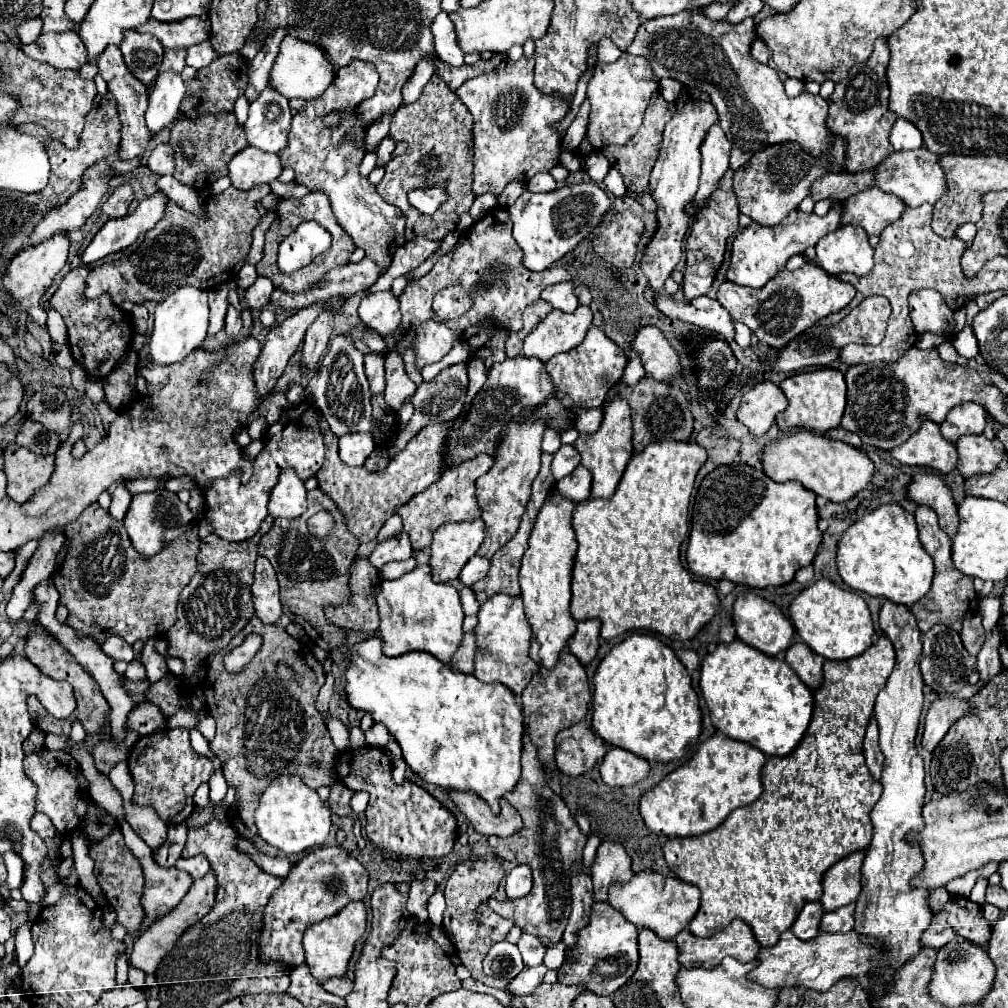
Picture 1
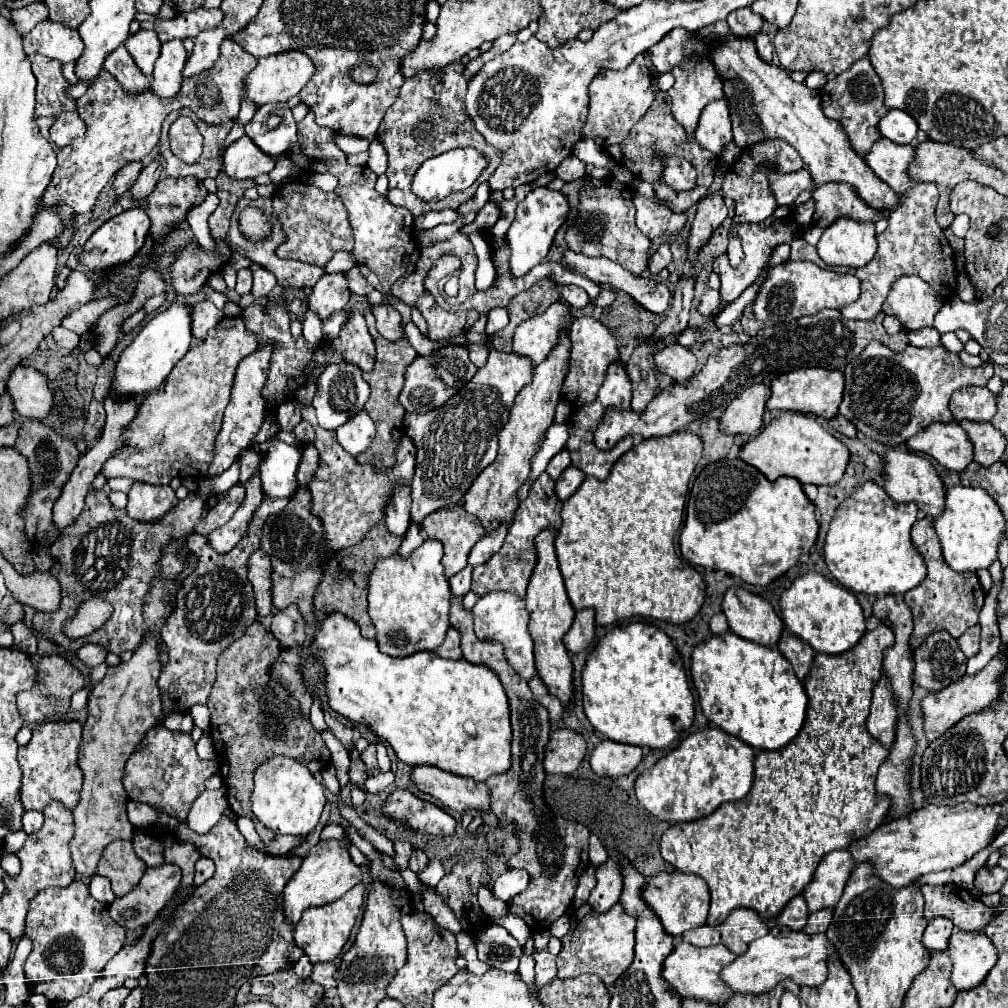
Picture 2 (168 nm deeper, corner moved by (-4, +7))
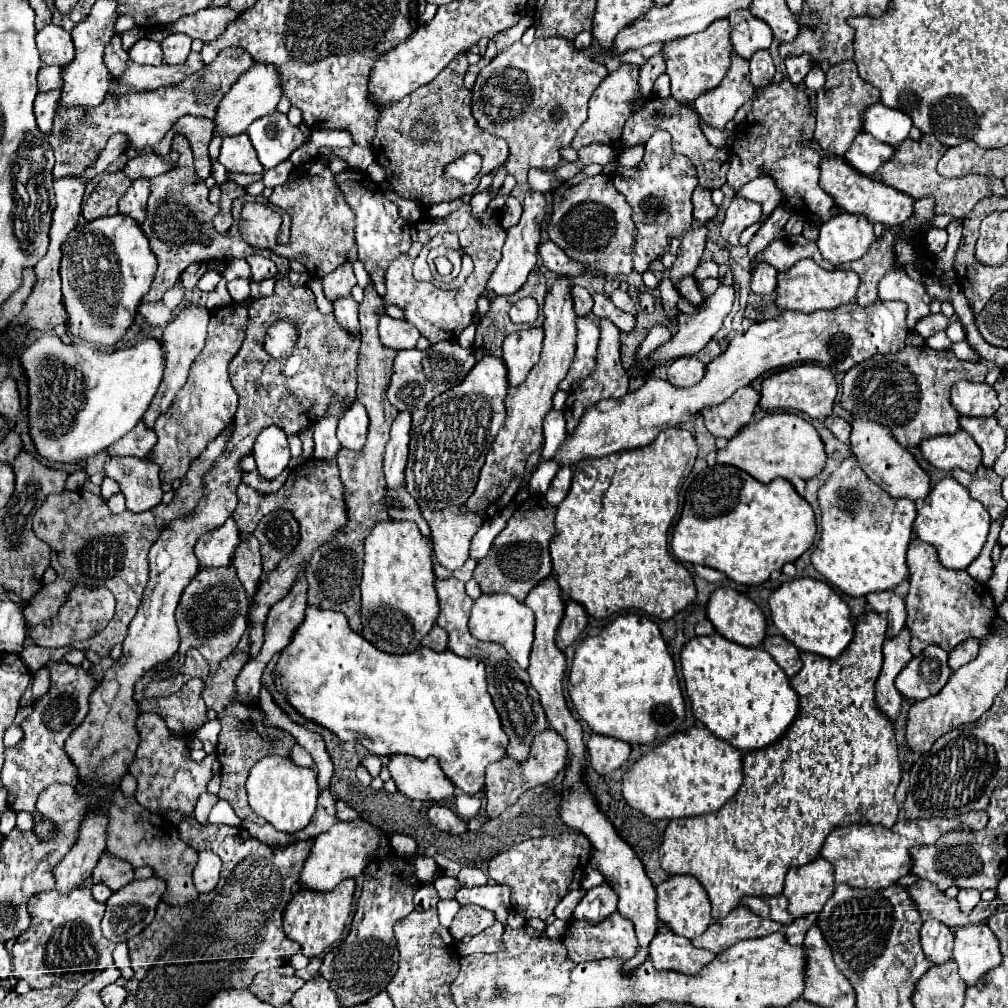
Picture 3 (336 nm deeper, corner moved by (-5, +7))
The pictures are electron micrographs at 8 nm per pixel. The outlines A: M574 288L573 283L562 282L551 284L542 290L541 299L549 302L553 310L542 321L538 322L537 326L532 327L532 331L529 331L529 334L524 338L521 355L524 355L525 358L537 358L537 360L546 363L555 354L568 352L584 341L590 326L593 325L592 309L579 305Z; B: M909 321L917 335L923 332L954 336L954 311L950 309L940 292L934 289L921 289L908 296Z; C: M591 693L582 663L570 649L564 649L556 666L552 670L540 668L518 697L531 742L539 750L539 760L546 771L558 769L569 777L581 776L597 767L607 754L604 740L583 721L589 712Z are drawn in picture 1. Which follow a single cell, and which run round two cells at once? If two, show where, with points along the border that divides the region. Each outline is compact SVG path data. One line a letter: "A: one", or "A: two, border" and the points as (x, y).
A: two, border (578, 304), (571, 312), (564, 312), (557, 308), (553, 309)
B: one
C: two, border (582, 721), (580, 720), (574, 725), (562, 729), (555, 736), (554, 763), (556, 768)

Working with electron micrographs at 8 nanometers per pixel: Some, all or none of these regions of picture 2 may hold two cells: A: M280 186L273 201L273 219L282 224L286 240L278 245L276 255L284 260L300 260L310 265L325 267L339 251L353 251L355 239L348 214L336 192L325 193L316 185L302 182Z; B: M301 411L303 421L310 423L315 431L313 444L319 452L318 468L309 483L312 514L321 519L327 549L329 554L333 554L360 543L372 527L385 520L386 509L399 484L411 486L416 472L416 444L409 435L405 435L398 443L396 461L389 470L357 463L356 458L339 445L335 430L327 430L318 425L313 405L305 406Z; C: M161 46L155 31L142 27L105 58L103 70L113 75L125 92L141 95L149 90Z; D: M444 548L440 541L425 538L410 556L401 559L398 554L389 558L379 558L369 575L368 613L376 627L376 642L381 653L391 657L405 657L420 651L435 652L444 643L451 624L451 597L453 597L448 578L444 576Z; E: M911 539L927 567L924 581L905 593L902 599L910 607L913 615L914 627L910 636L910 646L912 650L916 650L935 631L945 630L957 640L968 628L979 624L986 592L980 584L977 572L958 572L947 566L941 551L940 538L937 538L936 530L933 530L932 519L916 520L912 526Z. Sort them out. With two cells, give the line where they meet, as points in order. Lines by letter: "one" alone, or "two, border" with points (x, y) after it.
A: one
B: one
C: two, border (123, 45), (135, 64), (149, 78)
D: one
E: one

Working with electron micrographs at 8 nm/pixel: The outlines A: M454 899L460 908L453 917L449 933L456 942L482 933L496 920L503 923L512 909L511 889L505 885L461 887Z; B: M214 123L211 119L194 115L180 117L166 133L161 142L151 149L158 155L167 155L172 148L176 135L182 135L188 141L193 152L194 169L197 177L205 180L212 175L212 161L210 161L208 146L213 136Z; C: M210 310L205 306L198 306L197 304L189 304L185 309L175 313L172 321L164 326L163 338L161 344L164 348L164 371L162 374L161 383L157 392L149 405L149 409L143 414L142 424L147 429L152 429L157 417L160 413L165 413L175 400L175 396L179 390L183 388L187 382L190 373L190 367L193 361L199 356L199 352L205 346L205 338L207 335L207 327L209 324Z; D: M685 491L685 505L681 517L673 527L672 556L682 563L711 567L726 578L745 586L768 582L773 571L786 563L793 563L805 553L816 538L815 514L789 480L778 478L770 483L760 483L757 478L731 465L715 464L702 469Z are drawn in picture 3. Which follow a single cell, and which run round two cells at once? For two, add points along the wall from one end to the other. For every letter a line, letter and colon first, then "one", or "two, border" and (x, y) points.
A: two, border (460, 906), (464, 904), (477, 904), (488, 910), (495, 920)
B: one
C: one
D: one

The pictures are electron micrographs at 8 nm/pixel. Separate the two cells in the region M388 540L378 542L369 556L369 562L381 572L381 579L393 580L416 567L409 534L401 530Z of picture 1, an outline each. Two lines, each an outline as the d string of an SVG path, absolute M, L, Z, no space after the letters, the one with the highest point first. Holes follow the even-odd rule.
M401 530L400 534L396 534L388 540L378 542L376 549L369 556L369 562L374 567L381 569L384 564L392 561L404 561L407 558L413 557L413 547L409 534Z
M407 558L404 561L392 561L384 564L379 570L381 572L381 579L393 580L402 574L406 574L409 570L416 567L415 558Z

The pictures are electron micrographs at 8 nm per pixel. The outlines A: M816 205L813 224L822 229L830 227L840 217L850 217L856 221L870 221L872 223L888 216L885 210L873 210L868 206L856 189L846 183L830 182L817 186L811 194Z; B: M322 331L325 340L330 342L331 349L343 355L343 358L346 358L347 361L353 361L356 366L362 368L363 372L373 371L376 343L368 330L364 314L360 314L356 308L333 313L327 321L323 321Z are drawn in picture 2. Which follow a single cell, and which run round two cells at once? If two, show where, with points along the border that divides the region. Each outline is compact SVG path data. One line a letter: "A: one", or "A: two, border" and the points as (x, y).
A: one
B: two, border (349, 311), (339, 334), (330, 343)

